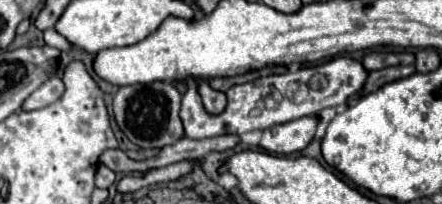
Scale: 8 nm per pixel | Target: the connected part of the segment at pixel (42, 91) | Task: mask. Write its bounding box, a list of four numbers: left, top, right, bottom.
[23,78,65,110]

